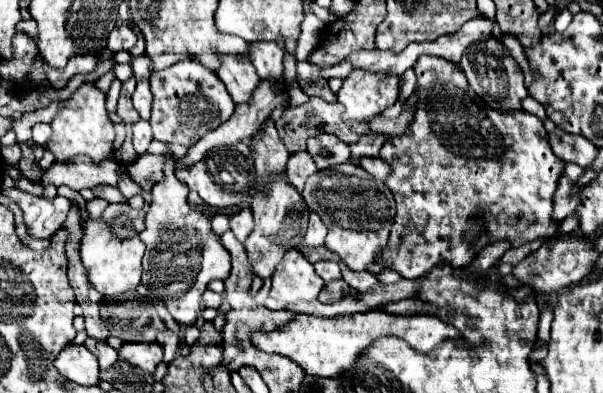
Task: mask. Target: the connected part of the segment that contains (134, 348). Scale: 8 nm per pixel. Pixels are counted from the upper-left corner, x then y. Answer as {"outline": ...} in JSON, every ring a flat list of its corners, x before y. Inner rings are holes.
{"outline":[[123,343,119,357,147,373,153,373,157,363,163,359,163,349,157,343]]}

